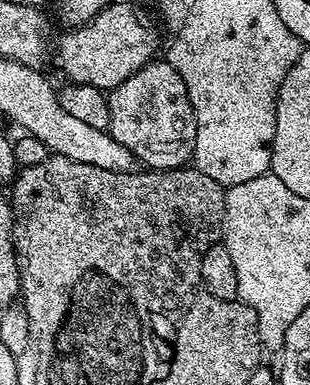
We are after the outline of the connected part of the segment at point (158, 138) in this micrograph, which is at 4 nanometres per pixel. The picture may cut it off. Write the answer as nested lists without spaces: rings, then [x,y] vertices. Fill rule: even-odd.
[[[165,59],[150,61],[129,75],[125,83],[107,93],[107,102],[111,137],[121,147],[129,147],[136,162],[144,161],[148,170],[178,169],[194,158],[197,119],[193,115],[193,103],[189,103],[185,79]]]

